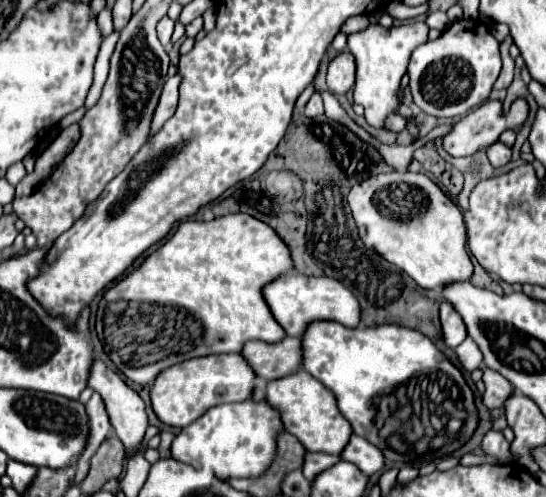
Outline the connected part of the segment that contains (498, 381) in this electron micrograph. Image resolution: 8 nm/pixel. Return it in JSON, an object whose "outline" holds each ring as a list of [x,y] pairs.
{"outline":[[[484,369],[484,405],[490,409],[502,409],[506,399],[514,393],[512,383],[508,383],[508,379],[504,379],[498,371],[492,369]]]}

